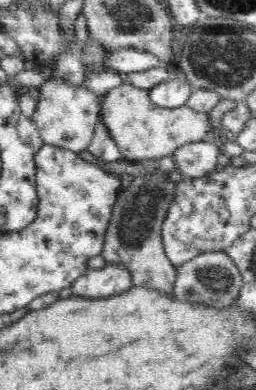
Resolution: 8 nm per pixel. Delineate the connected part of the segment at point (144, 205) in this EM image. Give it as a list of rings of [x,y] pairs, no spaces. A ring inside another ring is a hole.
[[[162,171],[144,174],[138,178],[134,177],[125,189],[119,191],[101,255],[107,263],[124,265],[130,271],[134,287],[156,289],[174,297],[177,267],[168,260],[164,252],[161,228],[176,196],[176,189],[175,182],[166,178],[166,172]]]

